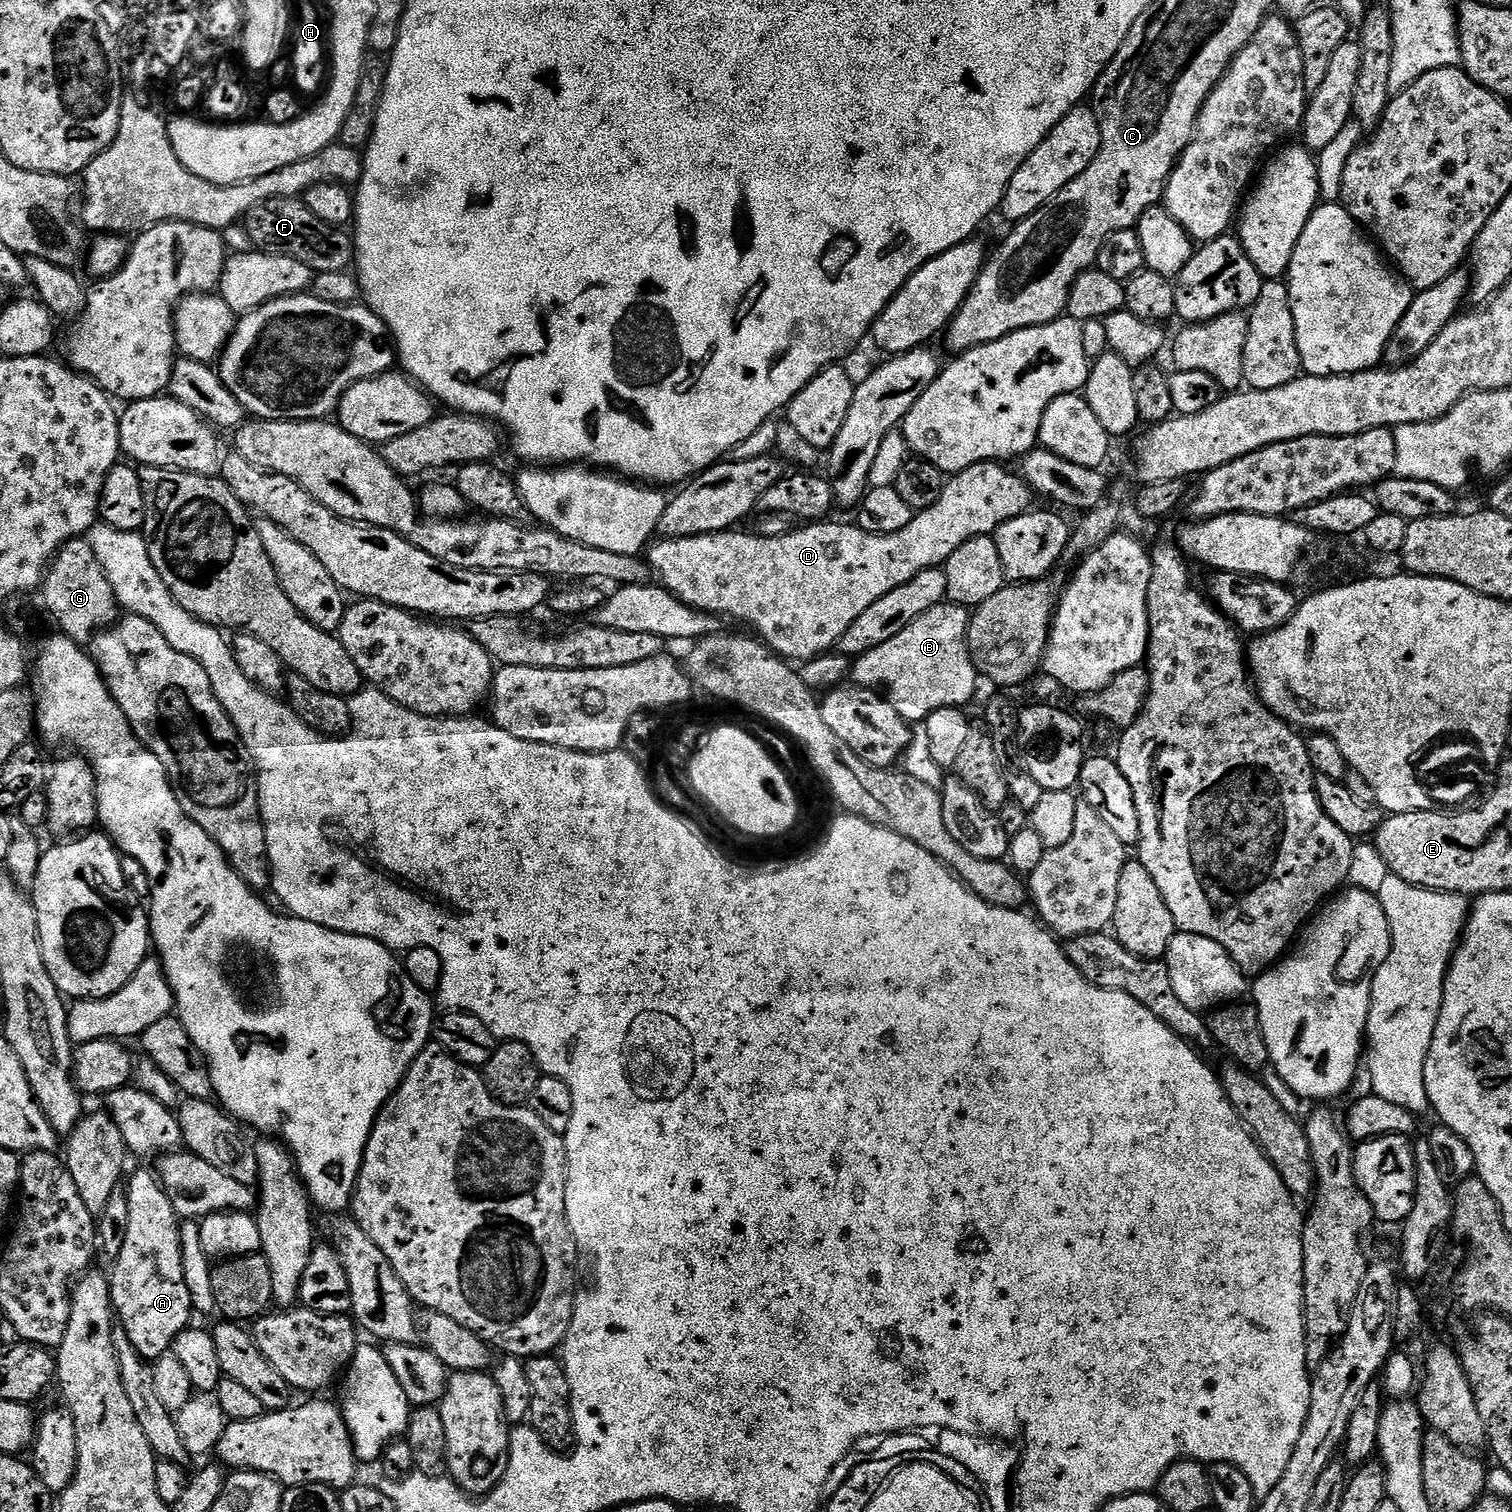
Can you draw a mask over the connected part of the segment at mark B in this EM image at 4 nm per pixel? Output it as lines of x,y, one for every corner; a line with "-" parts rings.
951,602
926,610
922,618
914,618
914,622
910,622
910,626
902,630
902,634
890,638
890,642
882,642
882,646
874,646
874,650
855,657
850,668
851,679
856,679
853,681
861,688
879,692
909,722
924,722
939,708
967,706
976,696
976,680
978,681
976,664
968,652
969,619
969,609

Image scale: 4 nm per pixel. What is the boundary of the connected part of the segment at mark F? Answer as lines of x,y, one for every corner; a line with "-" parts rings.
275,196
251,208
242,221
248,231
253,249
278,254
286,258
298,258
312,273
326,271
347,272
354,264
354,240
347,231
314,218
304,205
303,199
290,196

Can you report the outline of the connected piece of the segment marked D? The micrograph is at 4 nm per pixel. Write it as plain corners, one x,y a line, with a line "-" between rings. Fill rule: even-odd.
989,462
955,473
945,483
942,498
938,498
934,506
915,513
910,526
898,530
898,534
870,534
855,523
829,522
812,522
800,526
797,532
789,530
781,536
747,536
741,530
729,530
681,540
657,539
647,549
646,559
663,588
691,608
749,624
753,628
749,629
763,643
789,662
813,660
823,652
833,651
842,633
850,630
878,598
886,598
890,590
906,586
906,582
922,574
922,570
941,567
970,537
992,536
1001,524
1025,515
1033,507
1034,493
1027,482
1015,471
1007,472
1004,468
1007,467
1003,463

